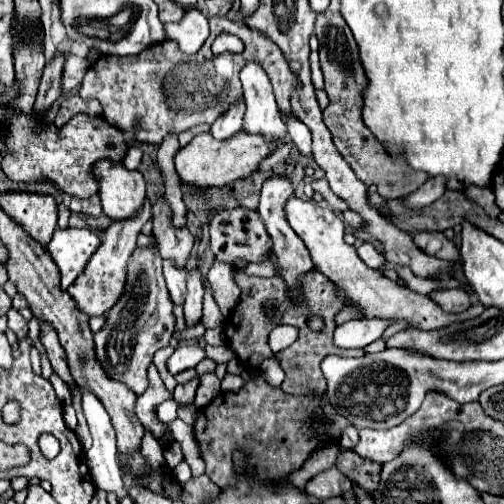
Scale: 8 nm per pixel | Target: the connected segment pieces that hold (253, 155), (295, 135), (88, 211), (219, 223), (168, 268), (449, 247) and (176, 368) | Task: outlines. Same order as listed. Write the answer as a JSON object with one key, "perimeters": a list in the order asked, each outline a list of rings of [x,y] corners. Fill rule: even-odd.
{"perimeters":[[[[239,131],[237,137],[227,139],[225,143],[217,143],[215,139],[211,139],[209,133],[201,133],[189,145],[177,151],[175,169],[185,185],[201,189],[223,187],[235,179],[249,177],[257,169],[259,161],[263,161],[273,149],[273,143],[265,143],[259,135],[245,135],[245,131]]],[[[283,117],[283,121],[289,129],[289,137],[295,143],[297,151],[301,155],[311,155],[311,131],[307,129],[307,125],[303,125],[301,121],[291,119],[291,117]]],[[[93,195],[89,199],[77,199],[73,197],[69,203],[69,209],[75,213],[83,213],[83,215],[91,215],[91,217],[99,217],[101,211],[101,203],[99,203],[99,195]]],[[[235,205],[235,207],[223,207],[223,209],[215,211],[215,215],[209,221],[209,235],[211,235],[209,247],[213,251],[213,257],[231,267],[239,259],[243,259],[247,263],[263,263],[263,261],[275,259],[271,237],[255,209]]],[[[163,261],[163,273],[165,273],[165,281],[167,281],[167,289],[171,293],[171,301],[175,305],[183,305],[185,303],[185,269],[177,269],[173,267],[173,263]]],[[[419,231],[413,235],[415,245],[437,259],[447,259],[447,261],[457,261],[459,259],[459,249],[457,245],[447,239],[443,233],[429,233],[429,231]]],[[[181,345],[167,361],[167,369],[171,375],[177,375],[189,367],[195,367],[205,357],[205,351],[195,345]]]]}

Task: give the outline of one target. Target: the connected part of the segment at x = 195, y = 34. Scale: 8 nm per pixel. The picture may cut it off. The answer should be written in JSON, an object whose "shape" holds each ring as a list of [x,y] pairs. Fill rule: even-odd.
{"shape":[[[187,9],[185,17],[179,23],[165,25],[167,39],[175,39],[187,55],[193,55],[201,49],[201,45],[210,34],[209,19],[201,9]]]}

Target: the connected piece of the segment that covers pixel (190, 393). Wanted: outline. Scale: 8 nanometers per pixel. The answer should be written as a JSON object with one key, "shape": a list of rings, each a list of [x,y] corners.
{"shape":[[[193,379],[185,385],[177,385],[175,391],[173,391],[173,399],[177,405],[191,405],[193,399],[195,399],[195,389],[197,389],[197,383],[199,379]]]}

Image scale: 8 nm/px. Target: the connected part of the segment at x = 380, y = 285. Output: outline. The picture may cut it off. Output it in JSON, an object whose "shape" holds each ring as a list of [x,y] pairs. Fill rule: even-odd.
{"shape":[[[291,197],[285,203],[283,211],[285,211],[287,223],[291,225],[291,229],[305,241],[317,271],[321,271],[325,277],[329,277],[333,283],[337,283],[337,289],[351,301],[351,305],[359,307],[365,313],[365,317],[369,317],[369,319],[371,317],[393,319],[393,321],[405,319],[405,321],[409,321],[411,327],[437,329],[437,327],[451,325],[455,321],[473,319],[473,317],[481,315],[481,311],[485,309],[481,303],[473,303],[469,307],[469,311],[465,311],[461,315],[445,313],[429,295],[421,295],[407,287],[401,287],[399,283],[389,281],[379,269],[365,267],[365,263],[361,263],[355,247],[347,245],[343,241],[343,221],[339,219],[339,215],[327,207],[321,207],[315,201],[303,201],[303,199]]]}

